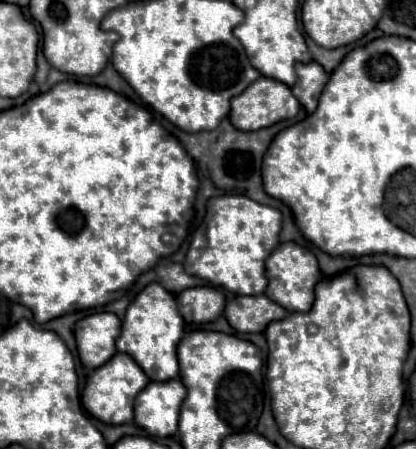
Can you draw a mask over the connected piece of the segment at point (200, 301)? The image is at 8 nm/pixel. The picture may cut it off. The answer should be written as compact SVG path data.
M192 287L184 293L176 295L176 301L180 305L180 313L184 321L188 323L210 323L216 321L222 315L224 309L224 295L214 287Z

